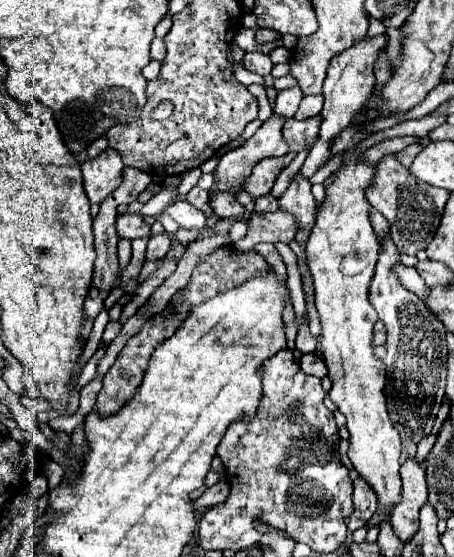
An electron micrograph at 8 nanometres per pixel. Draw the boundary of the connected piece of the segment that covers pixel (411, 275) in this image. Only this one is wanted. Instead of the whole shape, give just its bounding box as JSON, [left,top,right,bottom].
[396,265,428,297]

